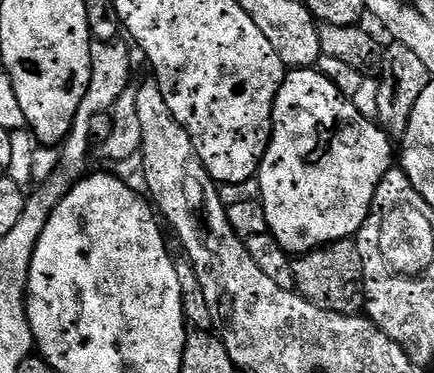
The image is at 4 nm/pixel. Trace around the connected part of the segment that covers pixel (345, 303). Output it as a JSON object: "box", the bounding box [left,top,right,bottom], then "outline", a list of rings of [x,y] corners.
{"box":[292,238,363,314],"outline":[[[353,238],[330,242],[318,250],[311,250],[292,259],[293,284],[298,294],[324,310],[348,314],[354,309],[353,301],[358,301],[362,293],[363,255]]]}

